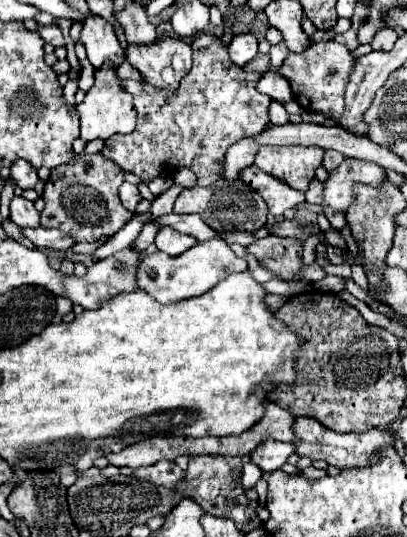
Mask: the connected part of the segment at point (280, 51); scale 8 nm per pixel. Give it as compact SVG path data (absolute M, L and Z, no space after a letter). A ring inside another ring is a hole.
M284 41L271 46L269 54L272 60L277 60L277 70L281 66L282 62L287 58L289 50L287 49Z

